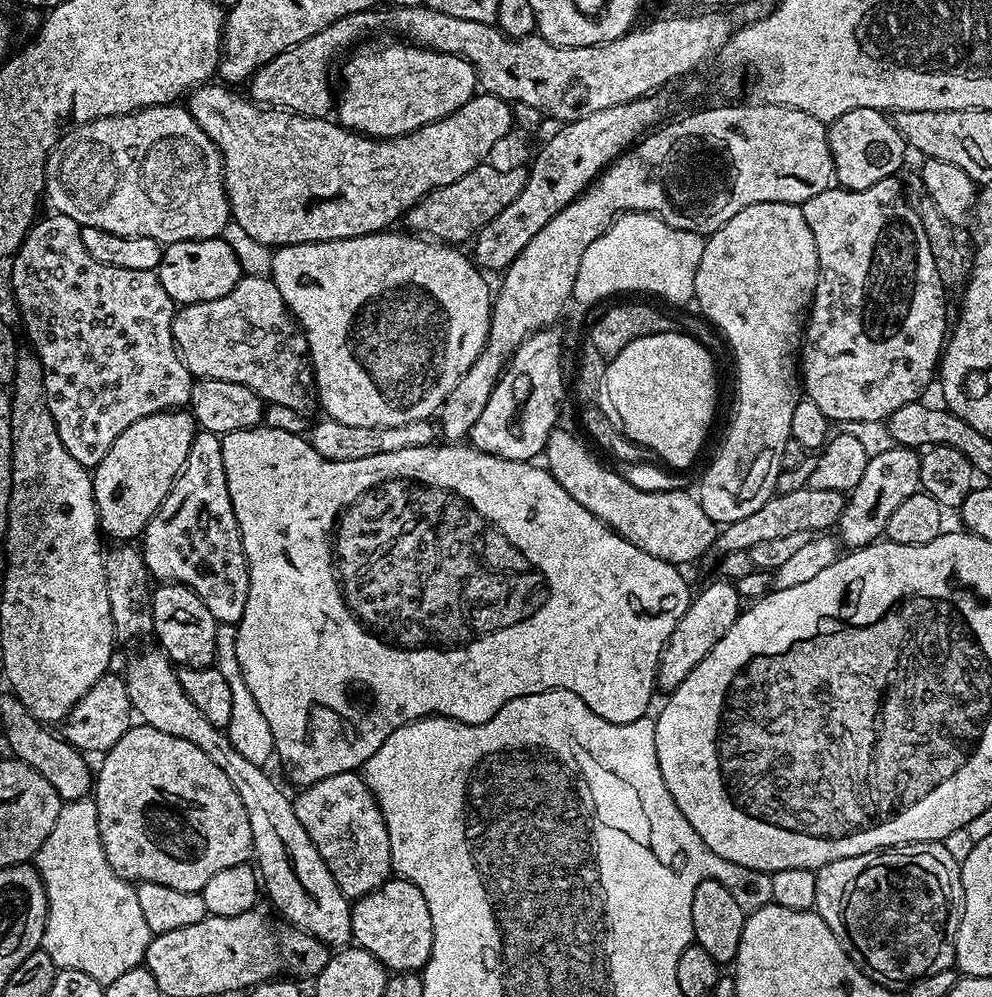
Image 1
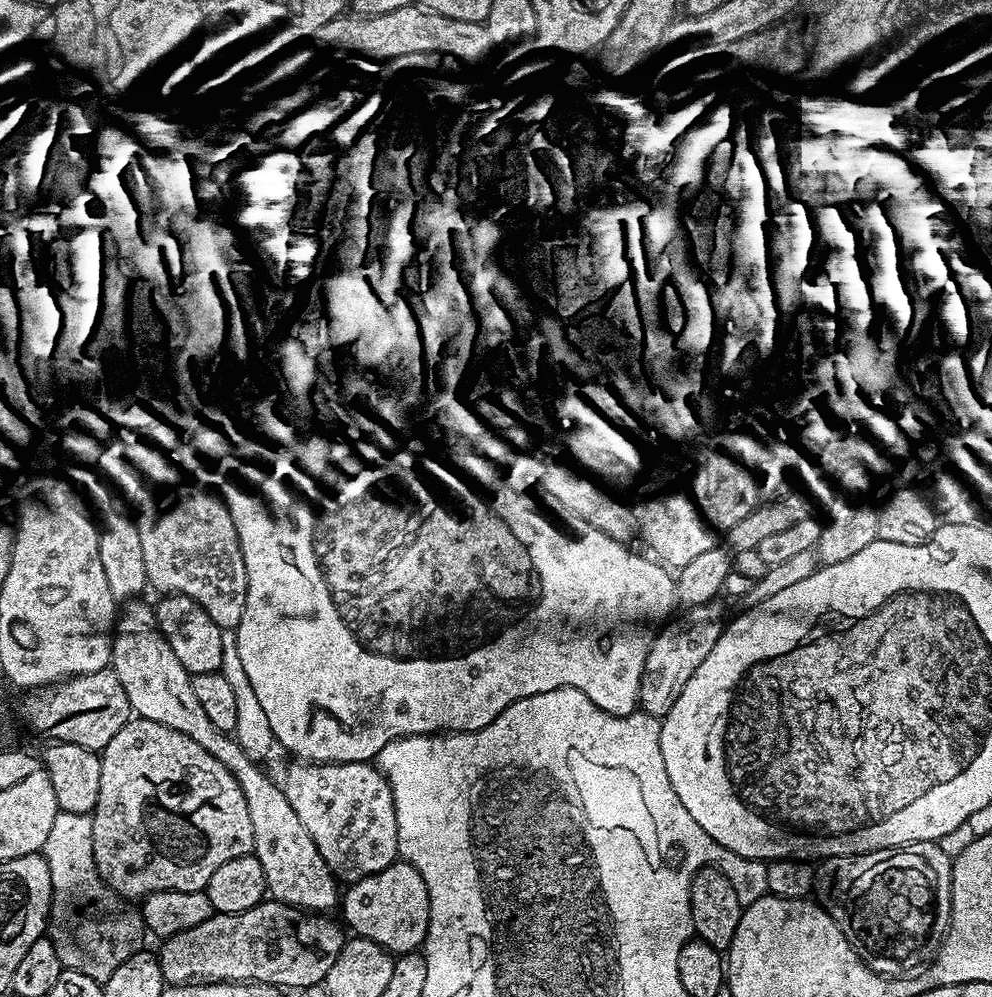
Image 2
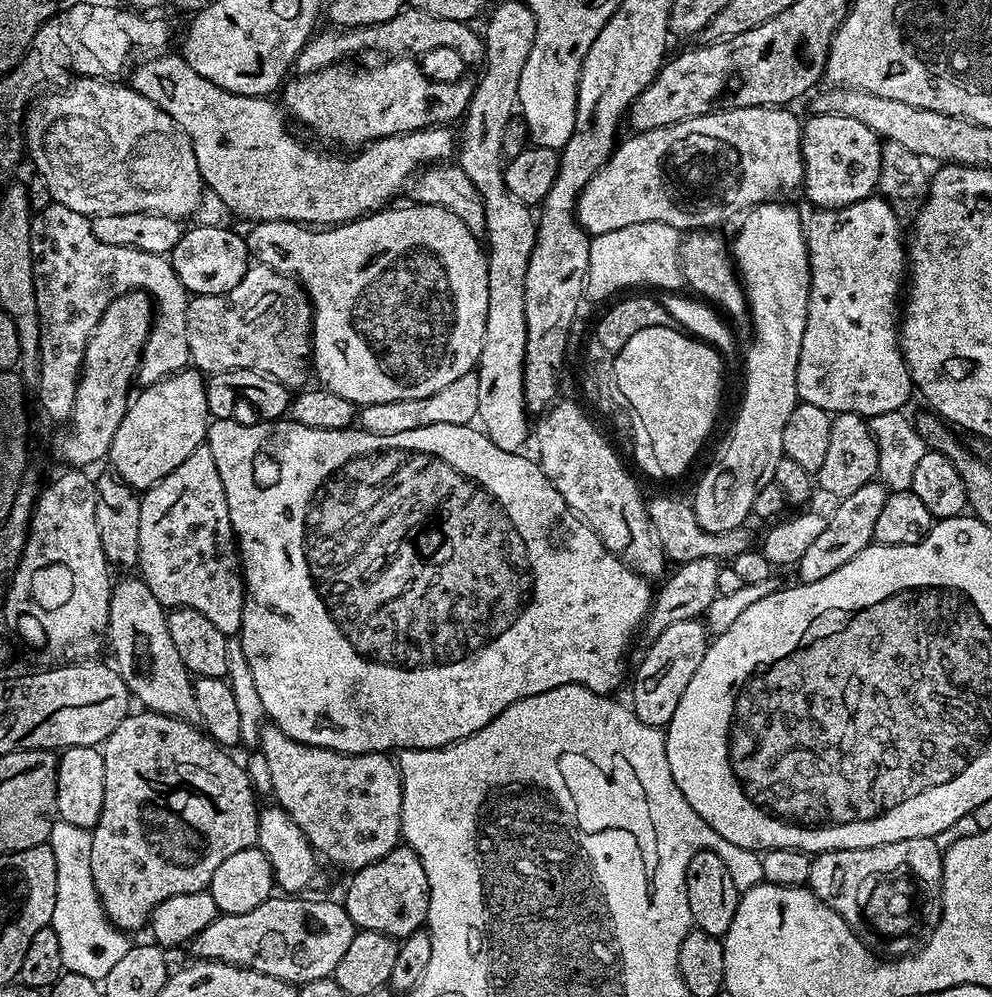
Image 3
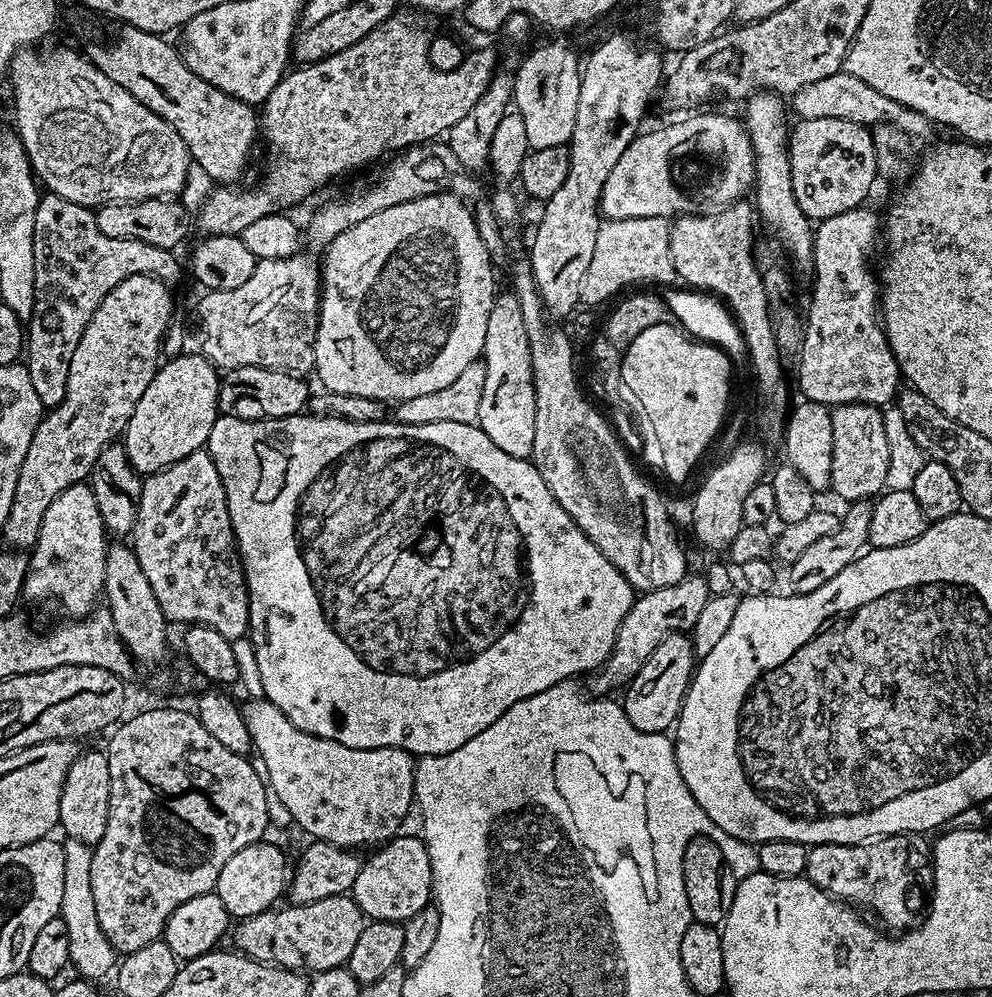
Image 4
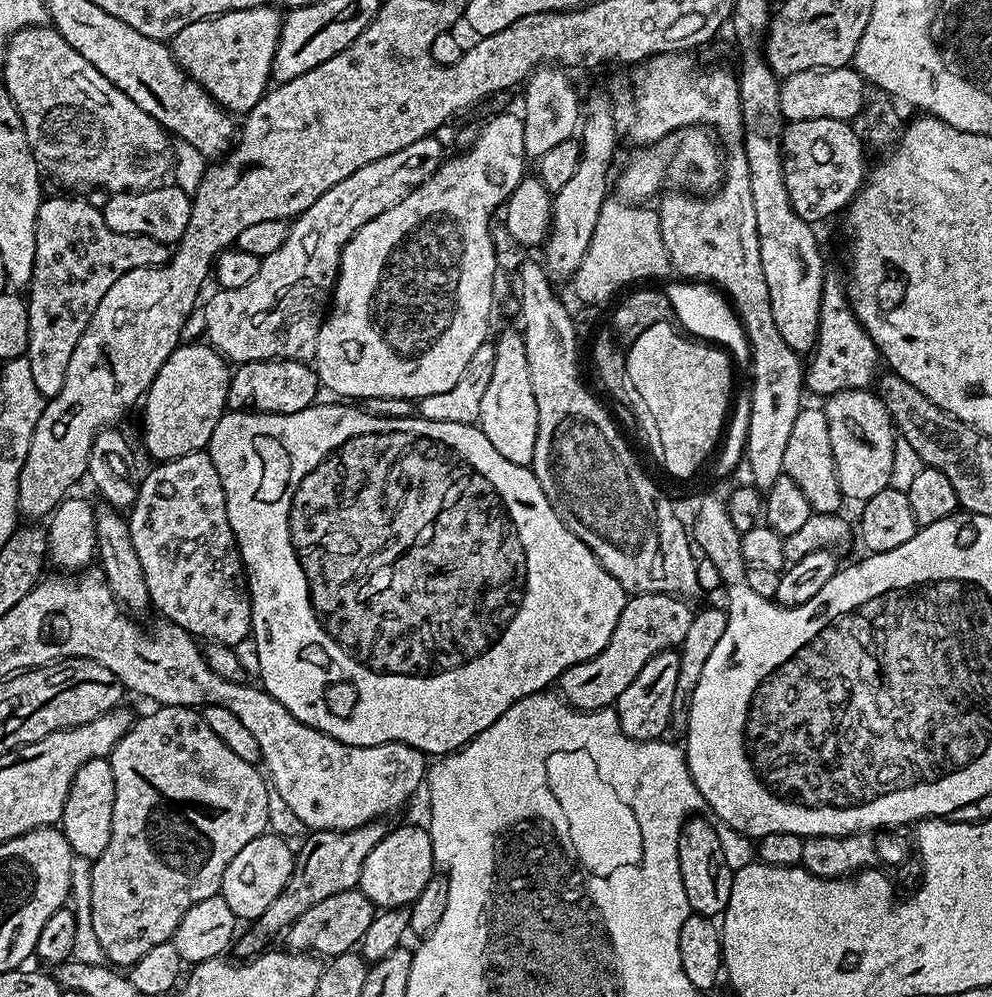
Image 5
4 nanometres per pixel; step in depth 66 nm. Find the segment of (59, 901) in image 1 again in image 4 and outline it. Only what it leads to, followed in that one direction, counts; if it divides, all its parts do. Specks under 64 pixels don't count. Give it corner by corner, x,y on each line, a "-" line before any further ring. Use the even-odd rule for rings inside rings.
65,839
64,857
66,858
66,882
62,882
62,906
59,919
66,922
70,933
70,964
77,968
84,978
97,978
113,971
118,964
118,953
110,946
102,926
98,926
98,914
94,914
94,893
90,890
90,858
92,848
77,840

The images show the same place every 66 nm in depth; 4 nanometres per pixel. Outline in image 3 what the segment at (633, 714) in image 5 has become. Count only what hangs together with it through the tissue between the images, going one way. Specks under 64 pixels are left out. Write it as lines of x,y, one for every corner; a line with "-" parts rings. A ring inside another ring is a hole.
703,619
674,622
674,626
666,626
662,634
647,646
648,653
640,660
636,668
636,677
632,680
632,700
630,707
638,719
646,722
646,726
663,729
674,718
674,710
678,710
678,702
682,702
682,694
686,694
686,686
690,686
690,678
694,678
694,670
702,666
702,658
706,658
706,650
710,643
708,625

